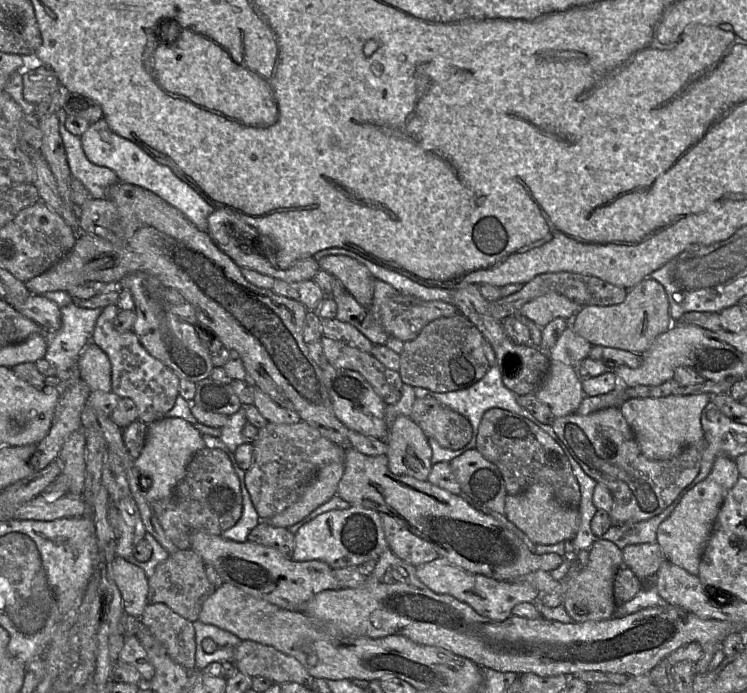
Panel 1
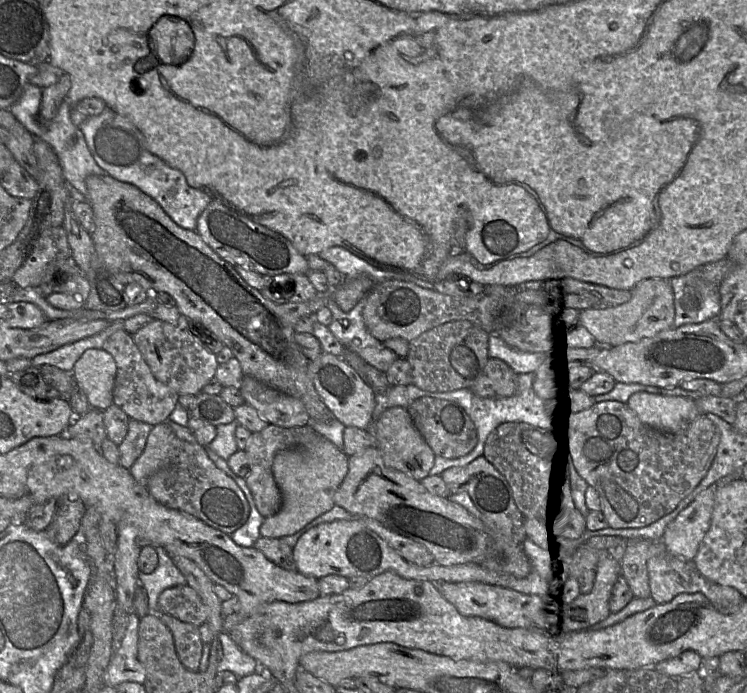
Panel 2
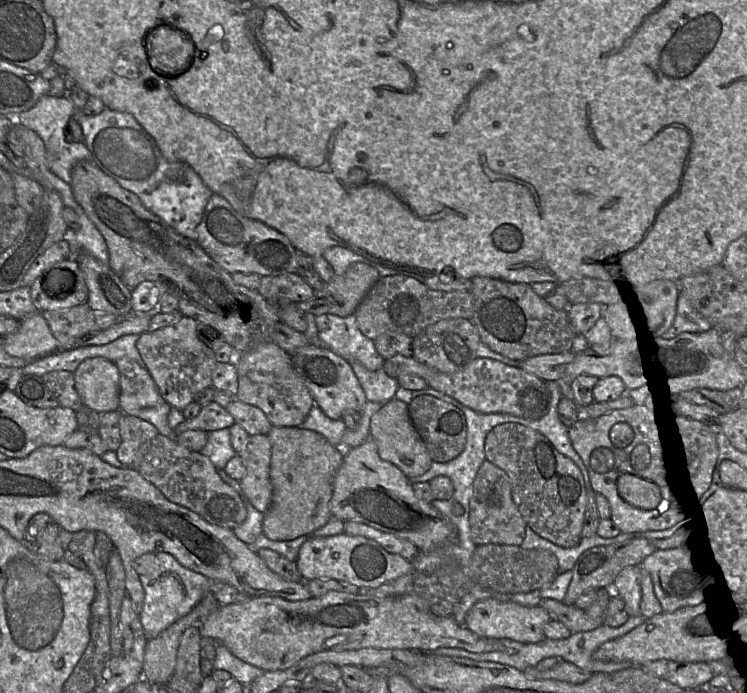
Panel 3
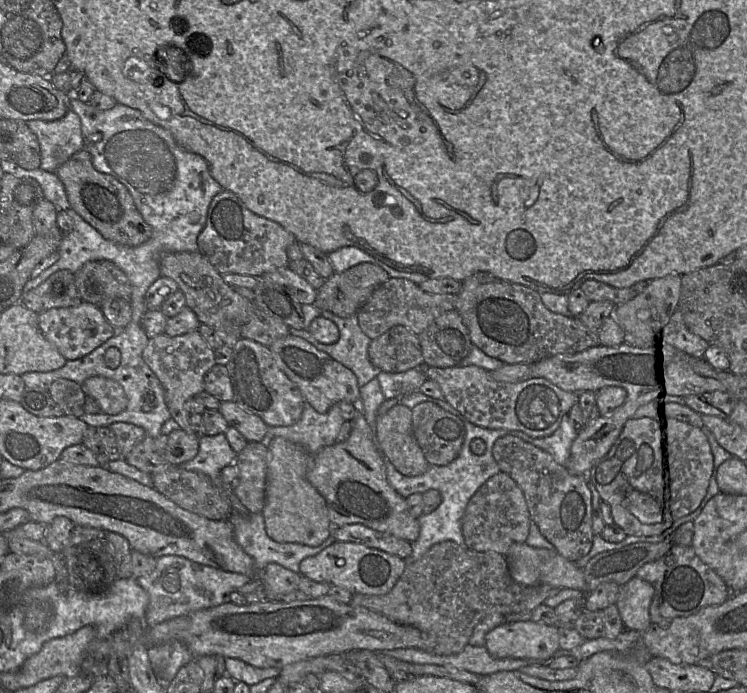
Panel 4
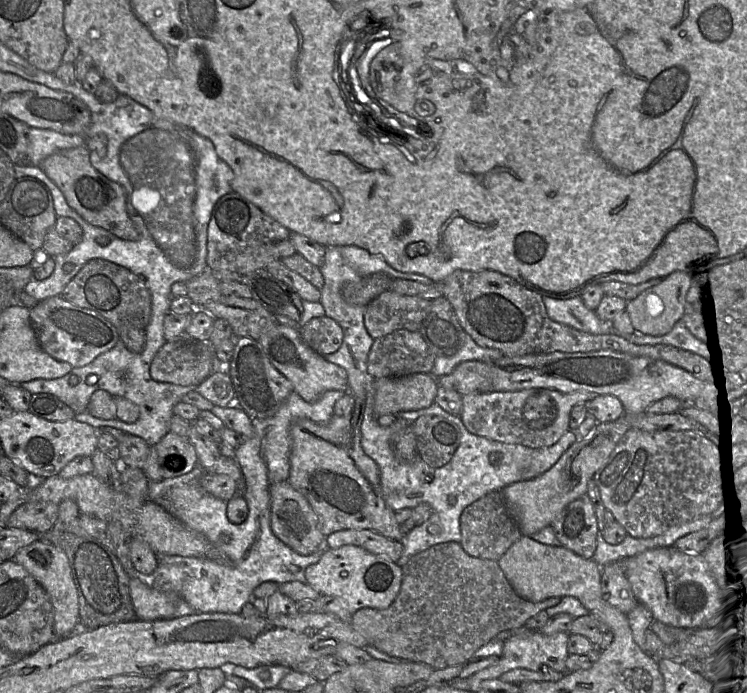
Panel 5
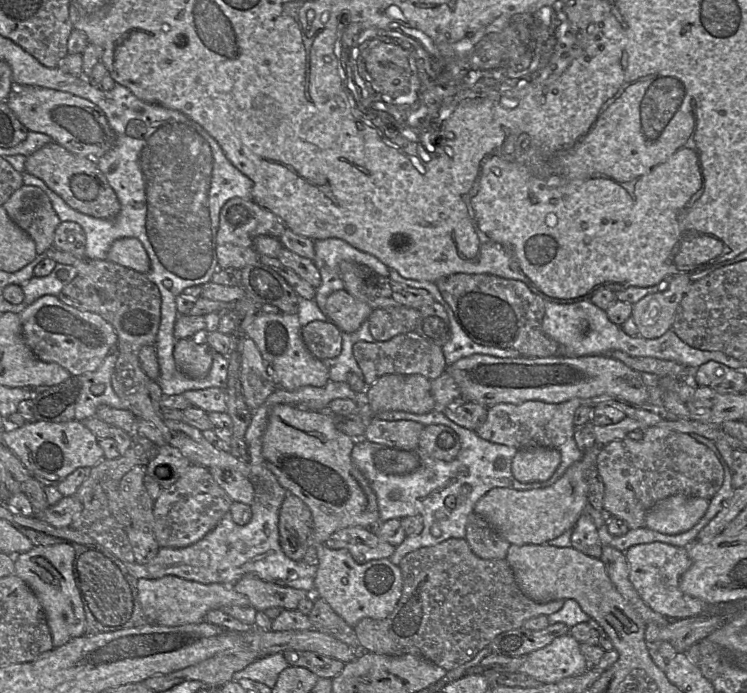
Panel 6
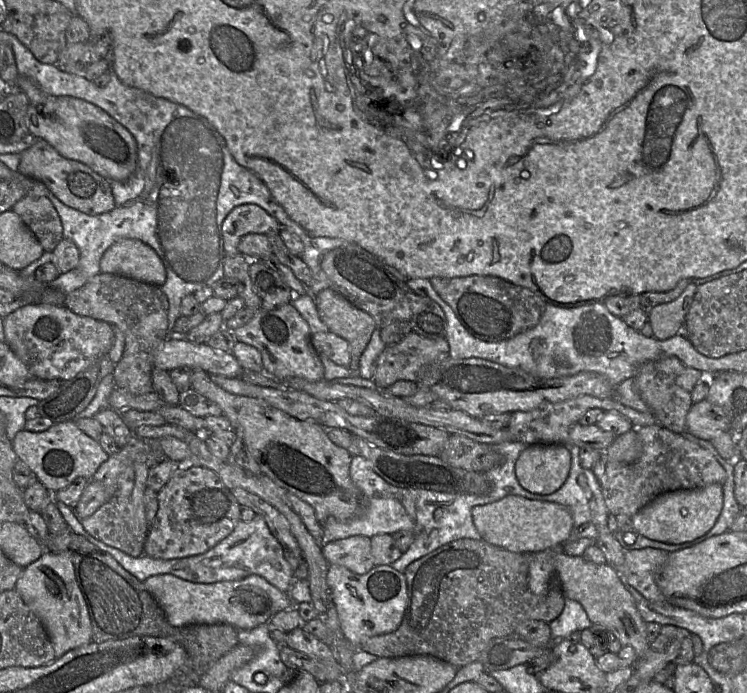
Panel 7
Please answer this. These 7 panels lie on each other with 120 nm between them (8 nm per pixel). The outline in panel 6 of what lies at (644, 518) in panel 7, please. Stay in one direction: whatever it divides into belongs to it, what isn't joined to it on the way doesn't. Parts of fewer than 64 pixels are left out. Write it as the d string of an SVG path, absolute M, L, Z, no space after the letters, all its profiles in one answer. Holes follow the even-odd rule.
M671 495L652 506L645 516L645 527L675 535L692 529L706 514L710 499Z

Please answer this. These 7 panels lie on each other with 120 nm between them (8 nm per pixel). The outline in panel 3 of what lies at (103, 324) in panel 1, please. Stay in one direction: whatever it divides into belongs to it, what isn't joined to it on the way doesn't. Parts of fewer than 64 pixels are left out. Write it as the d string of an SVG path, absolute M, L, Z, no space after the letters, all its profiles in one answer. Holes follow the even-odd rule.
M128 357L117 359L115 364L120 375L119 410L123 414L134 416L135 411L165 402L145 366Z

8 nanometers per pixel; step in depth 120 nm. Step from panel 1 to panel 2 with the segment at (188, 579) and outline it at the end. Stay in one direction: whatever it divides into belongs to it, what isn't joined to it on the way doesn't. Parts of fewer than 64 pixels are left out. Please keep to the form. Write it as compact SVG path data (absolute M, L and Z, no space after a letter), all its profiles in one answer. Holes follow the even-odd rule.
M188 584L165 589L159 595L158 610L197 627L208 618L207 607Z

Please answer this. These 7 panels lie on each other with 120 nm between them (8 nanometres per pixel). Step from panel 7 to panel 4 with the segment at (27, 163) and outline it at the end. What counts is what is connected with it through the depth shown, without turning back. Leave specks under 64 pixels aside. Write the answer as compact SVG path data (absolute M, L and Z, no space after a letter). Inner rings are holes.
M83 148L59 166L55 174L62 181L71 207L104 238L126 246L139 246L152 235L127 188L109 174L97 171L90 153Z

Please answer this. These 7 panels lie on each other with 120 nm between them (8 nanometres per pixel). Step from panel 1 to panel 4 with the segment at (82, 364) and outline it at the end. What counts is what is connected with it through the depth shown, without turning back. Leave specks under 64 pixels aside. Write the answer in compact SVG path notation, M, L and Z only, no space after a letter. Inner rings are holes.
M92 376L81 385L87 396L94 398L103 413L115 415L124 411L128 398L121 385L103 376Z

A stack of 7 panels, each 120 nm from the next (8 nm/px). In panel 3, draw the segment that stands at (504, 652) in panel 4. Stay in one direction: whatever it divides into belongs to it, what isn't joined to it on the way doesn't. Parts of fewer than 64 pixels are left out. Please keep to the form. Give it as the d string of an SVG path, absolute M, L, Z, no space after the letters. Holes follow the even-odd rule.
M494 597L475 603L468 611L465 626L481 637L510 639L521 643L537 643L546 638L544 626L550 621L547 611L540 605L526 607Z

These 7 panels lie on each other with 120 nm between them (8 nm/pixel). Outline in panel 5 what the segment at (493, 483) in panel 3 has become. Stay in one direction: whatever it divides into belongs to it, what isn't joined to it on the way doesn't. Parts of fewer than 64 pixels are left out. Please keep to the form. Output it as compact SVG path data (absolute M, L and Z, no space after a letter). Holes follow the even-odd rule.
M501 490L491 491L468 505L460 517L462 548L471 556L499 560L522 533L507 509Z

